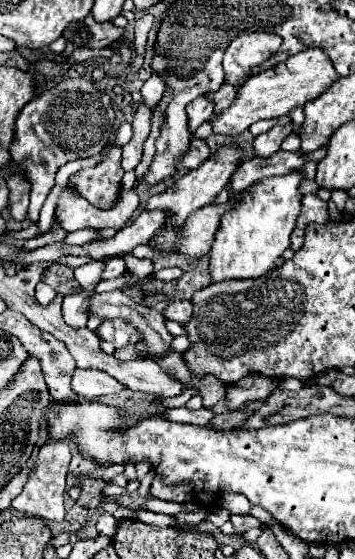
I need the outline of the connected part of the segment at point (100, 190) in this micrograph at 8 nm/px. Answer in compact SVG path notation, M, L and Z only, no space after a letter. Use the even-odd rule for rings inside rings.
M114 147L94 169L84 169L70 177L70 183L78 193L98 209L112 207L120 195L120 179L124 175L120 155L122 149Z

